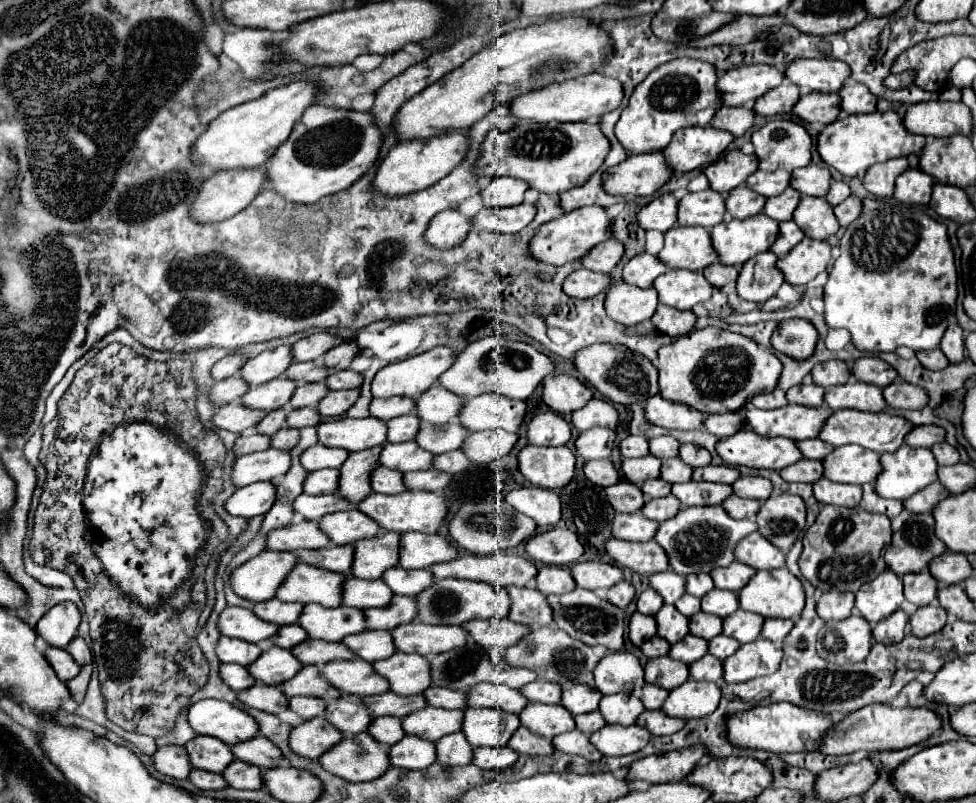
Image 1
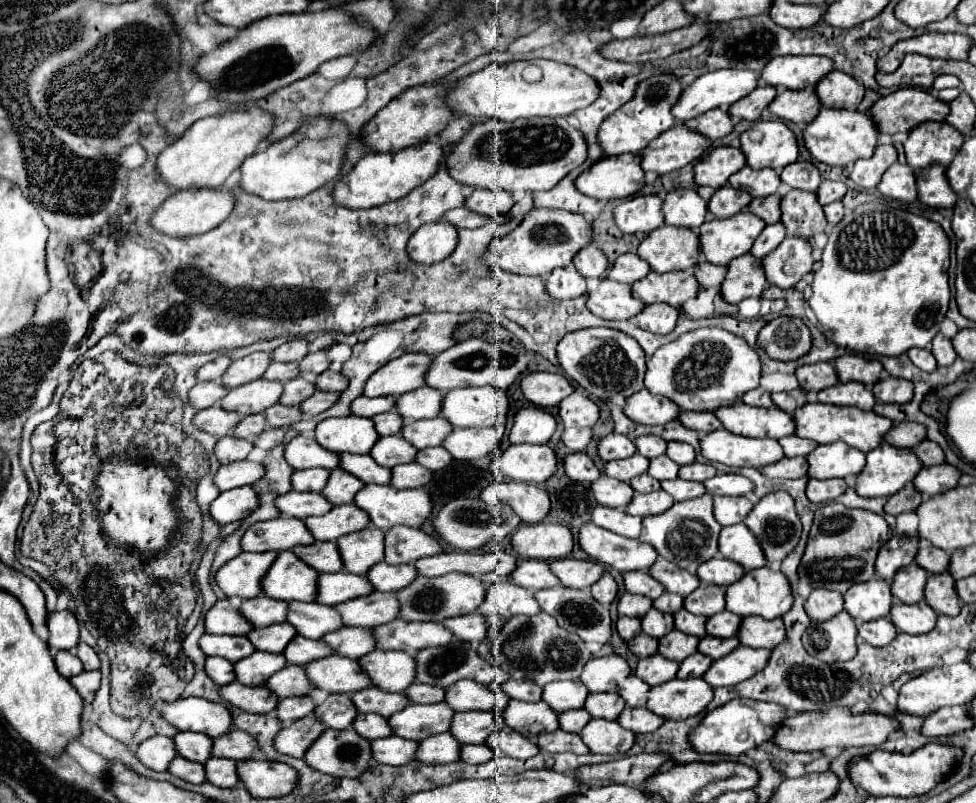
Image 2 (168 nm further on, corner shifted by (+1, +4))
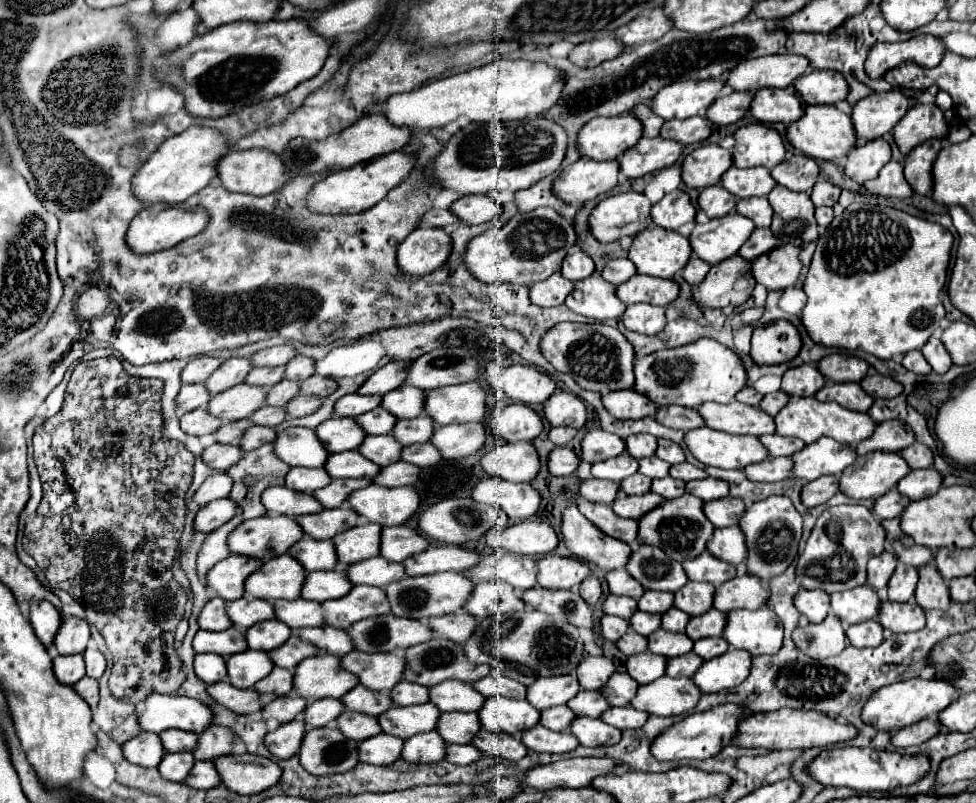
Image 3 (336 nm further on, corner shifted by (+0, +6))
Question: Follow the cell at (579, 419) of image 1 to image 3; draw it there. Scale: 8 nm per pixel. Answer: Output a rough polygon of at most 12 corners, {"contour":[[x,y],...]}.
{"contour":[[561,388],[547,400],[551,426],[579,430],[587,408],[579,396]]}

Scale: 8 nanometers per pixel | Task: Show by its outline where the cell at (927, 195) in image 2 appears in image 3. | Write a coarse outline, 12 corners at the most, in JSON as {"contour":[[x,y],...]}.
{"contour":[[941,140],[923,142],[907,156],[905,178],[927,196]]}

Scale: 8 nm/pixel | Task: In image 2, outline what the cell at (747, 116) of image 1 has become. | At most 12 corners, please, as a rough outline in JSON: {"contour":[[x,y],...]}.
{"contour":[[722,108],[686,120],[686,126],[708,140],[724,138],[734,128]]}

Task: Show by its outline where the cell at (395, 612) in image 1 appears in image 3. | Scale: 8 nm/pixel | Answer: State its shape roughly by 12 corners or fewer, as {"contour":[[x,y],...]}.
{"contour":[[353,586],[321,604],[327,624],[349,624],[391,612],[387,594],[375,586]]}

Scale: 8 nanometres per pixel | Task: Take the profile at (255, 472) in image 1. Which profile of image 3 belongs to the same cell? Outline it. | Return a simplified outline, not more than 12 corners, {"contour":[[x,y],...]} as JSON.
{"contour":[[211,474],[195,492],[195,502],[205,506],[227,496],[231,476]]}

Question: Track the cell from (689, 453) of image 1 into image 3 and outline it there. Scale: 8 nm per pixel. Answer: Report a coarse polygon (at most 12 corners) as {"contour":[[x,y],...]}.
{"contour":[[659,440],[655,452],[669,464],[685,460],[685,452],[673,440]]}

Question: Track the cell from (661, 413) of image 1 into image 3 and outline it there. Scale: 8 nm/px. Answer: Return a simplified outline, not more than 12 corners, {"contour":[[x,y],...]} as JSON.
{"contour":[[637,390],[603,396],[619,420],[655,416],[655,402]]}

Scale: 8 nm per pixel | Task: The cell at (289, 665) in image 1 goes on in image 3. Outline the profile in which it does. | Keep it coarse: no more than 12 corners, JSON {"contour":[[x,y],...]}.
{"contour":[[263,650],[227,656],[227,682],[253,688],[273,670]]}

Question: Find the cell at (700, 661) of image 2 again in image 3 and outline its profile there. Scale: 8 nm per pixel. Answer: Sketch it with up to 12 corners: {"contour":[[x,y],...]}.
{"contour":[[699,654],[671,658],[665,674],[693,678],[703,664]]}

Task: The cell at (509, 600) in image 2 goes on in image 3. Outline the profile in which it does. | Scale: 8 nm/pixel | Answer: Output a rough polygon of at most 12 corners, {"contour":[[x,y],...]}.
{"contour":[[505,582],[477,584],[465,610],[483,620],[525,602]]}

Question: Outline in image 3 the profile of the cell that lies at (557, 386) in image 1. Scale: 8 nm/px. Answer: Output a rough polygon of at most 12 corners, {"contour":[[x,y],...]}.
{"contour":[[535,366],[485,368],[497,392],[523,404],[543,404],[555,380]]}

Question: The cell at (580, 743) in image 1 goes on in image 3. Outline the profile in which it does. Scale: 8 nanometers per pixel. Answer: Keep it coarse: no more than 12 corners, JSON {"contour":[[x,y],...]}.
{"contour":[[539,724],[523,732],[533,752],[565,754],[579,746],[569,730]]}

